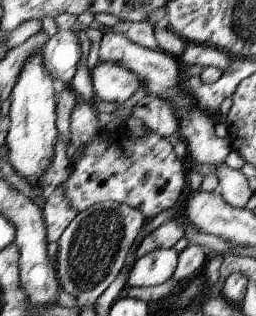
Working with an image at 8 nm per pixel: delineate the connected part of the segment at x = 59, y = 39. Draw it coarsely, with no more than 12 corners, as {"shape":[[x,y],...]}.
{"shape":[[59,29],[41,52],[45,70],[71,88],[81,60],[76,32]]}

